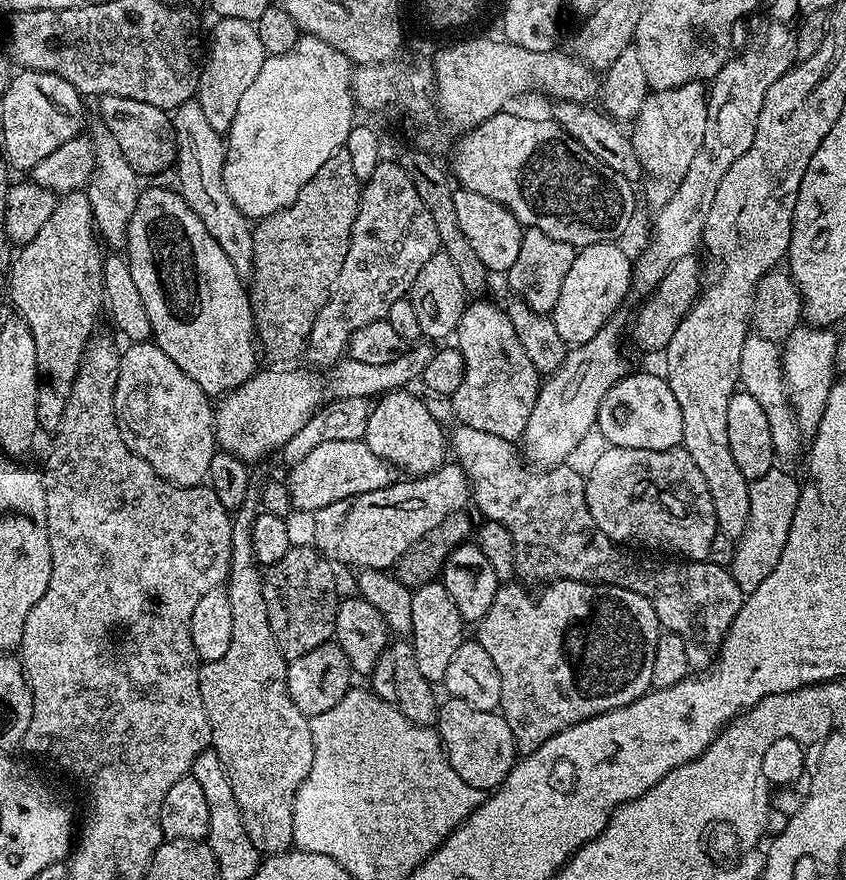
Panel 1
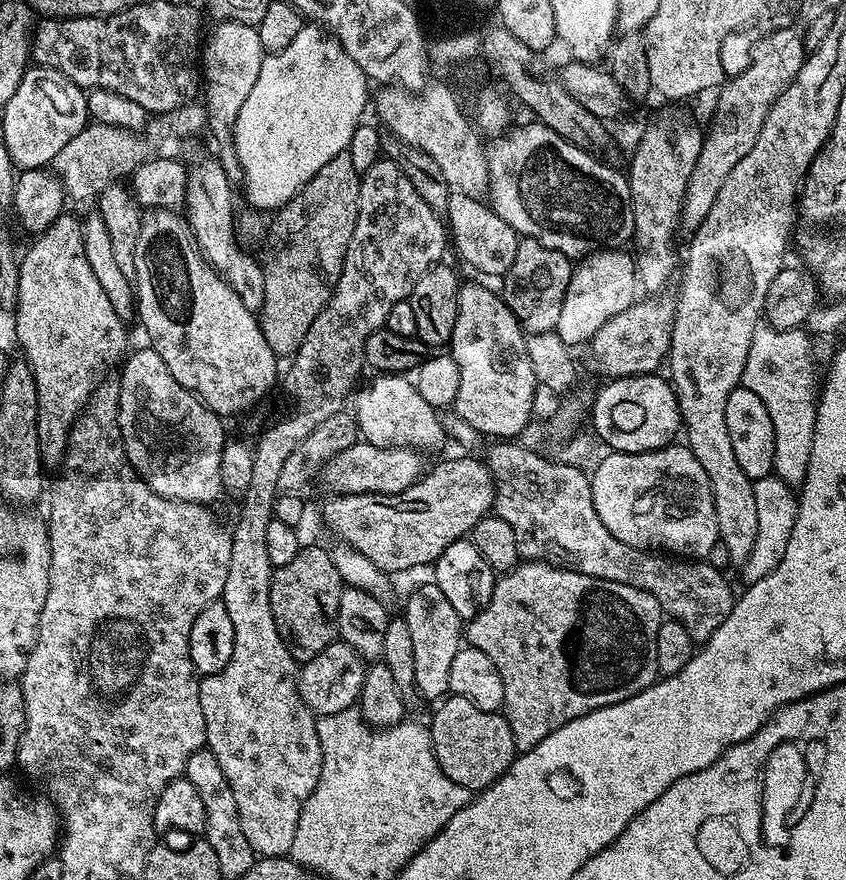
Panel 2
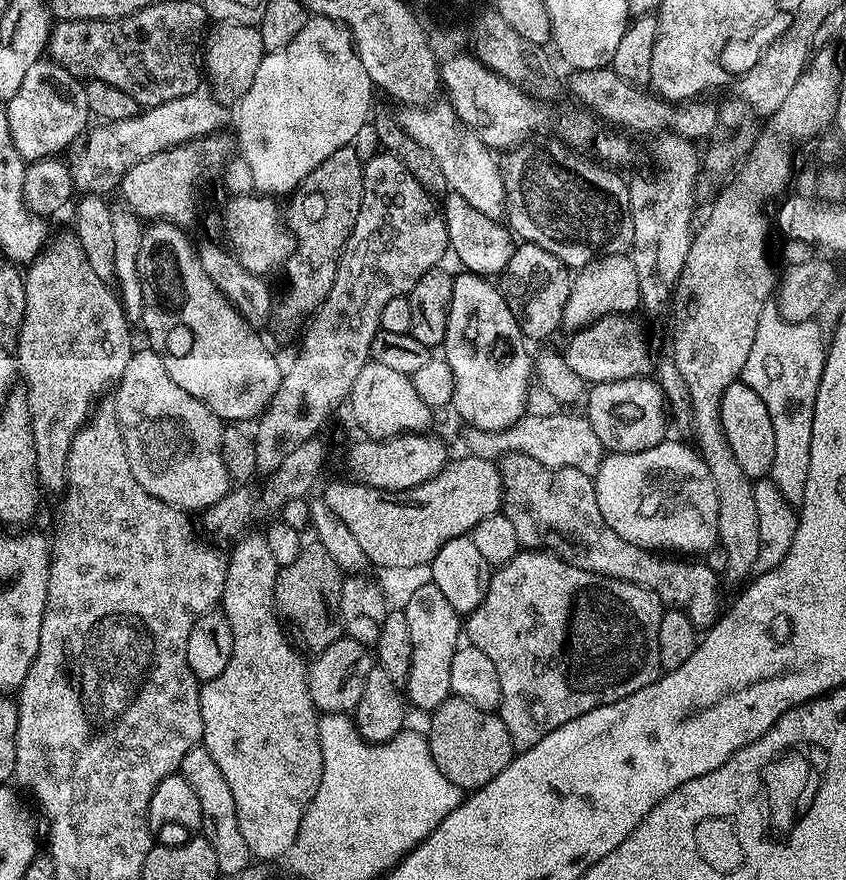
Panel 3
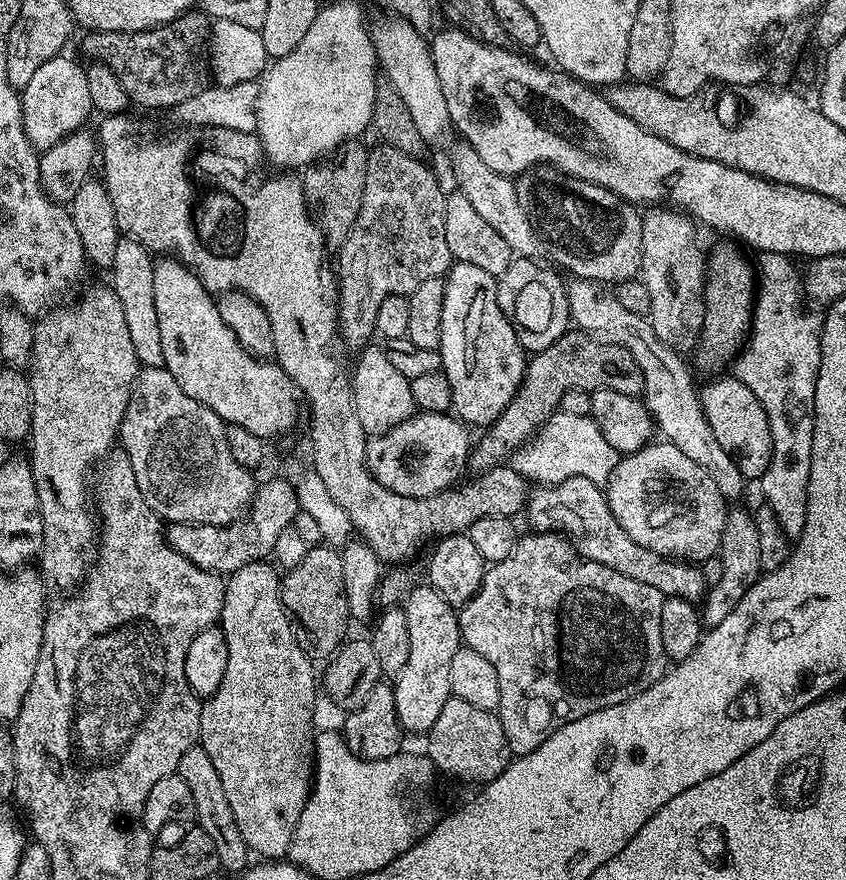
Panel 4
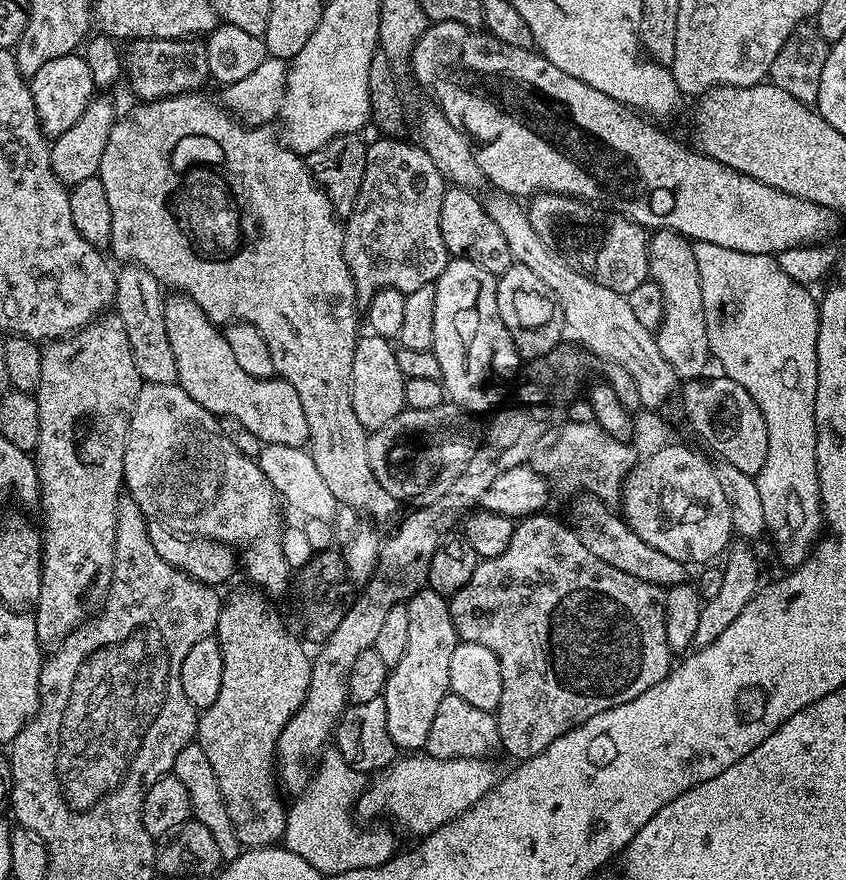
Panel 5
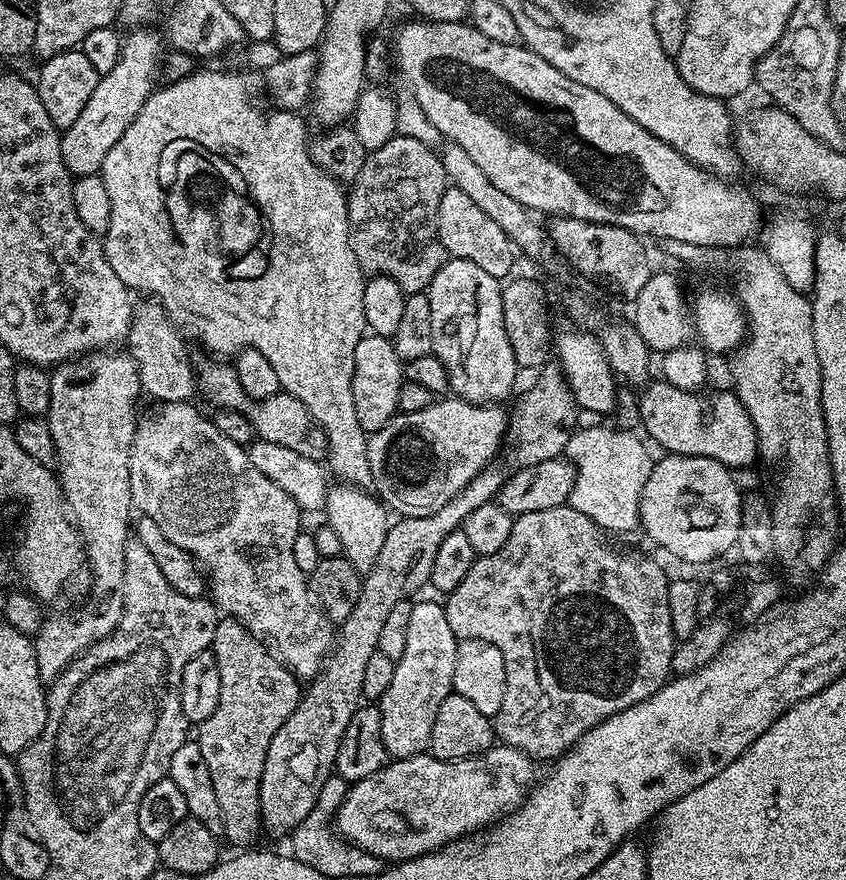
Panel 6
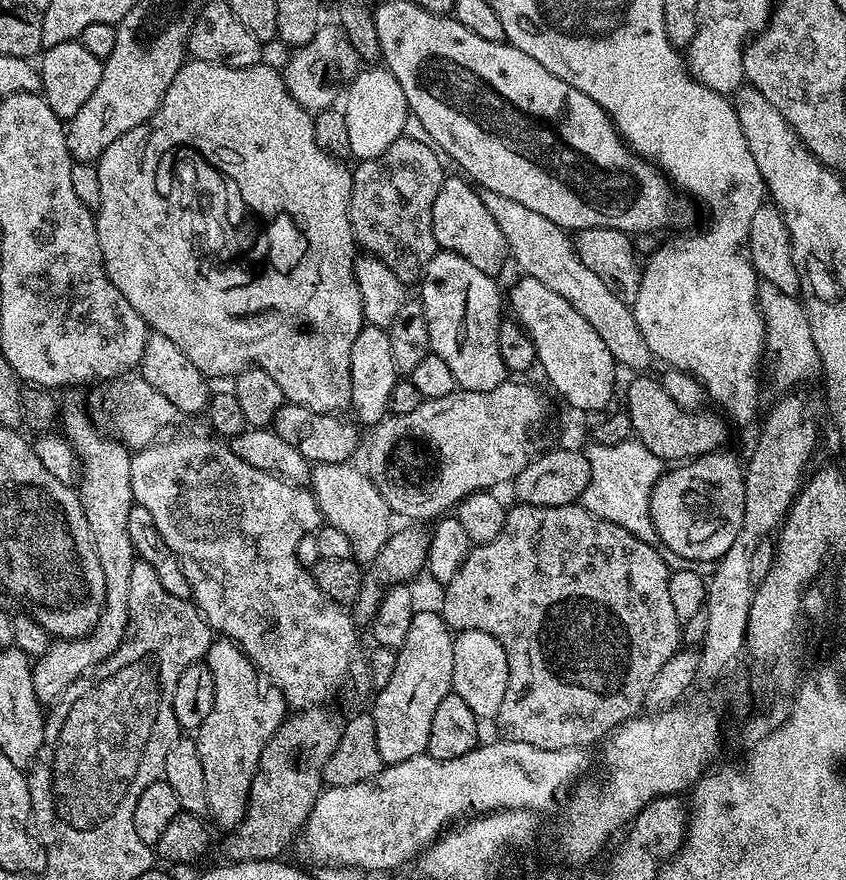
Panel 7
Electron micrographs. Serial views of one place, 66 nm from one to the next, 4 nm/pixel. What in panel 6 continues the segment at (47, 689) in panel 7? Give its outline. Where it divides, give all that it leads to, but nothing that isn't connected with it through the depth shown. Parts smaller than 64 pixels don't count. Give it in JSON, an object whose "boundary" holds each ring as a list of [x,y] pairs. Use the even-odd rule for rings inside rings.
{"boundary":[[[112,354],[93,355],[92,364],[80,364],[84,362],[58,364],[50,372],[52,381],[46,423],[50,430],[50,438],[54,442],[55,463],[60,464],[58,479],[60,490],[64,493],[64,503],[76,525],[76,531],[84,542],[84,554],[90,572],[92,568],[92,593],[88,596],[88,605],[76,617],[45,615],[42,626],[36,631],[34,643],[38,674],[45,682],[57,680],[69,662],[81,656],[100,640],[105,640],[118,626],[124,609],[126,546],[130,539],[130,521],[134,516],[128,459],[138,423],[136,399],[142,396],[142,389],[136,364],[131,356],[108,355]]]}

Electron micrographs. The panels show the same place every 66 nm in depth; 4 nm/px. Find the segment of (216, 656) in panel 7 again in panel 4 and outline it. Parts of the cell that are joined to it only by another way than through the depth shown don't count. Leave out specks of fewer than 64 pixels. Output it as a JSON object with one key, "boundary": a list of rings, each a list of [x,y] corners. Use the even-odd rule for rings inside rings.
{"boundary":[[[263,559],[252,560],[231,573],[227,577],[224,586],[224,605],[220,611],[218,627],[226,638],[226,650],[228,651],[228,661],[226,662],[226,674],[222,674],[222,682],[218,690],[214,690],[212,696],[203,701],[200,710],[200,738],[199,747],[210,754],[210,762],[214,762],[214,767],[218,769],[218,778],[222,778],[222,790],[226,790],[226,798],[230,802],[230,810],[234,810],[234,822],[238,822],[238,831],[246,842],[249,853],[258,855],[260,858],[284,858],[287,857],[288,847],[294,838],[294,830],[298,826],[298,818],[308,801],[308,793],[311,792],[314,783],[314,727],[312,728],[312,707],[316,704],[316,692],[318,696],[318,672],[314,667],[311,656],[307,656],[298,646],[296,634],[291,620],[288,619],[288,611],[282,606],[280,601],[281,577],[277,569],[271,563]]]}

